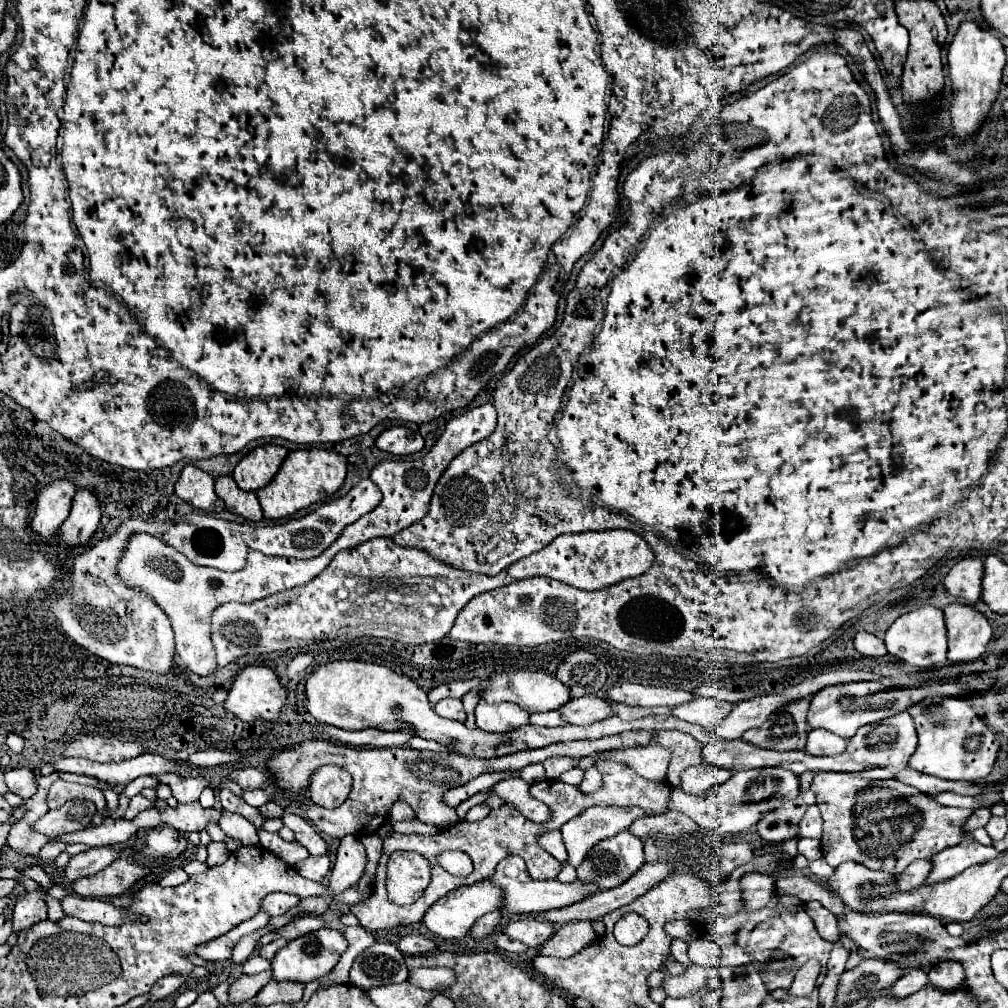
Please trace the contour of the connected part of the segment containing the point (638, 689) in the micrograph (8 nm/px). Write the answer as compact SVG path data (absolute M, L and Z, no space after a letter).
M618 684L606 692L606 698L612 702L626 702L628 706L680 706L696 700L696 694L664 688L664 686L642 686L642 684Z

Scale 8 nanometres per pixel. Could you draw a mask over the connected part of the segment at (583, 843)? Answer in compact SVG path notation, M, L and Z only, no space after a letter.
M590 806L562 826L564 844L568 850L568 864L578 868L586 852L600 840L616 836L634 820L644 816L640 808L602 808Z

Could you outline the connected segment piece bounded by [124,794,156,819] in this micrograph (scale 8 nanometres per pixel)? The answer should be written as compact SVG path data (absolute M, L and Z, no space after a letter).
M136 794L128 805L124 818L129 819L132 817L132 812L141 812L149 807L153 807L156 804L156 800L148 800L148 798L144 798L142 794Z

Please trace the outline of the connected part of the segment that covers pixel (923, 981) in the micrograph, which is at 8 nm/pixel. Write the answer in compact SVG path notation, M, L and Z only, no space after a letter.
M908 970L898 982L894 982L892 988L886 990L888 996L894 998L906 998L918 990L922 990L928 984L928 972L926 970Z

